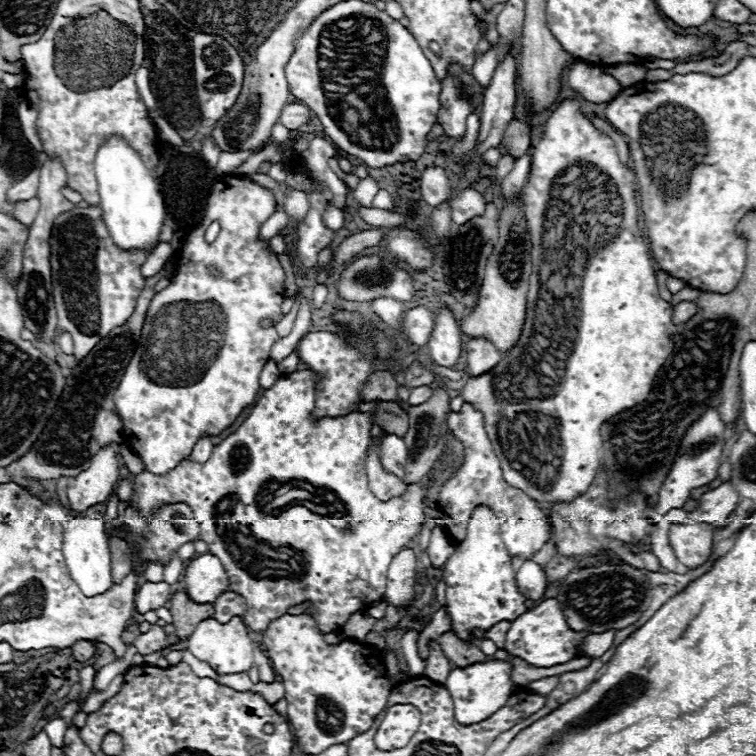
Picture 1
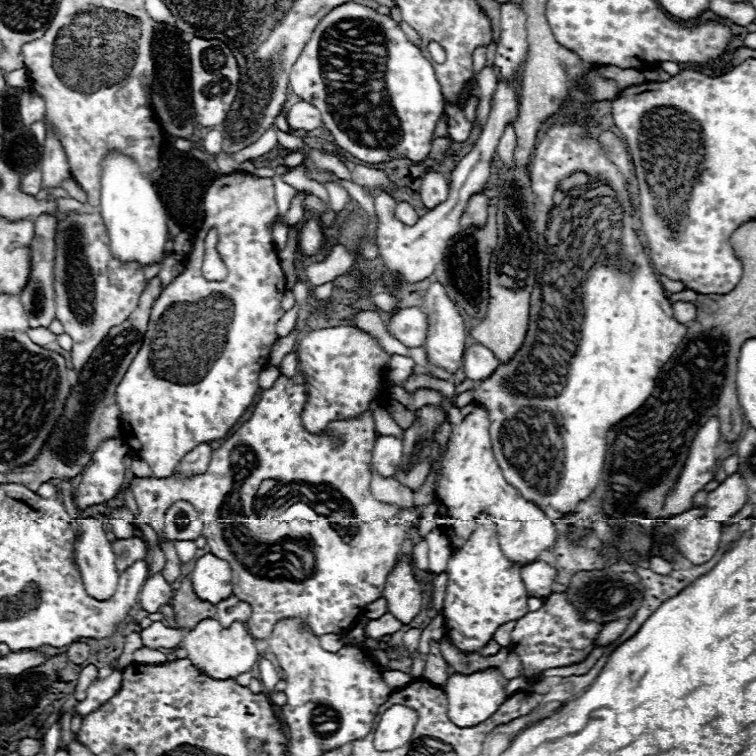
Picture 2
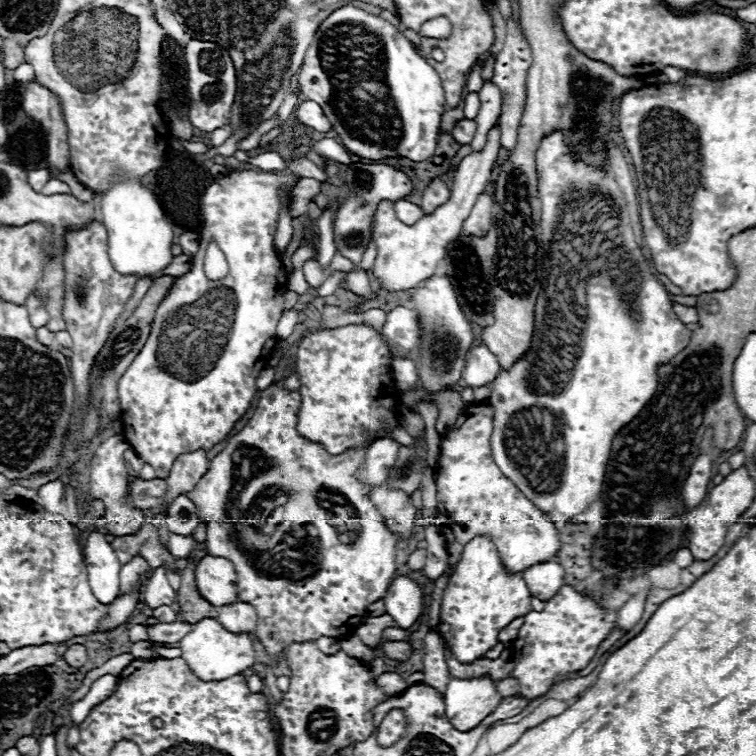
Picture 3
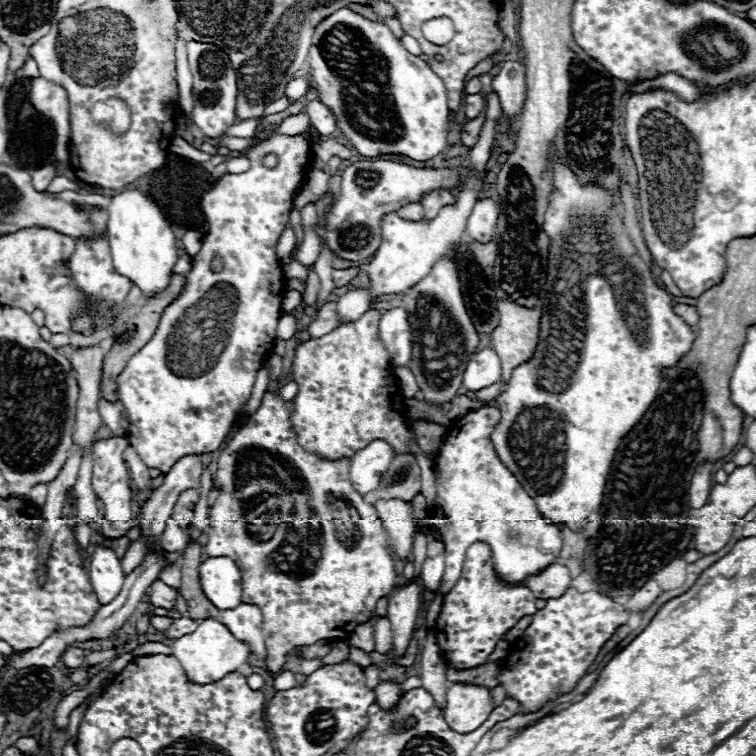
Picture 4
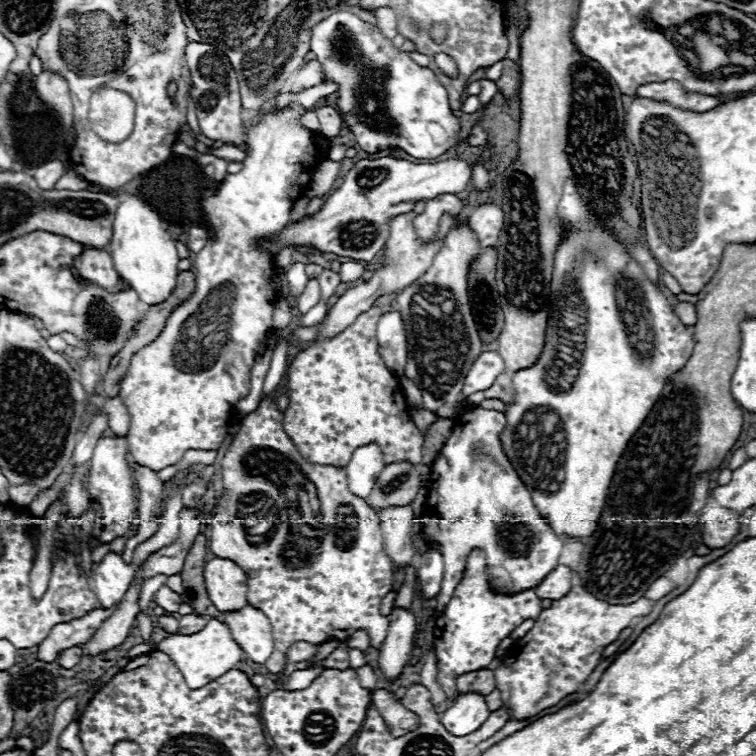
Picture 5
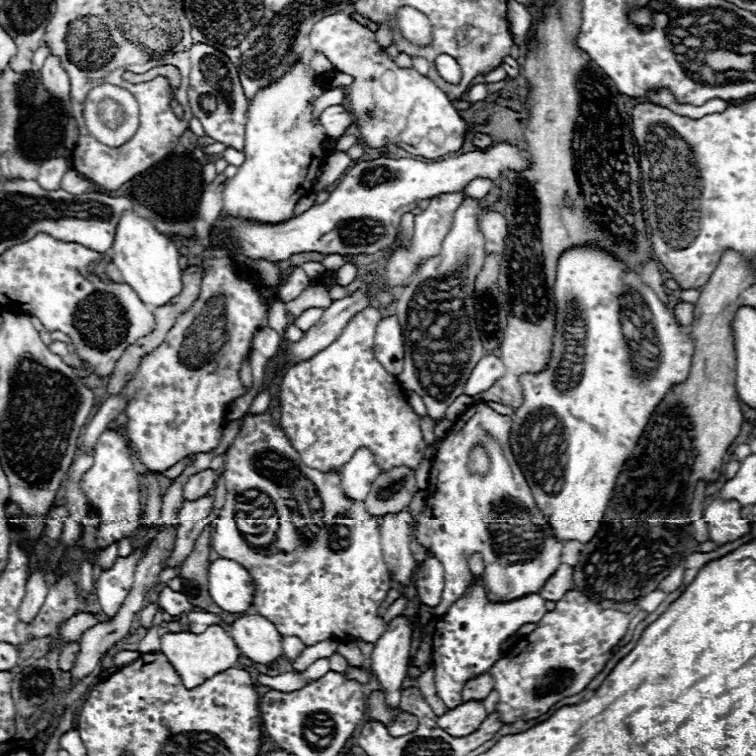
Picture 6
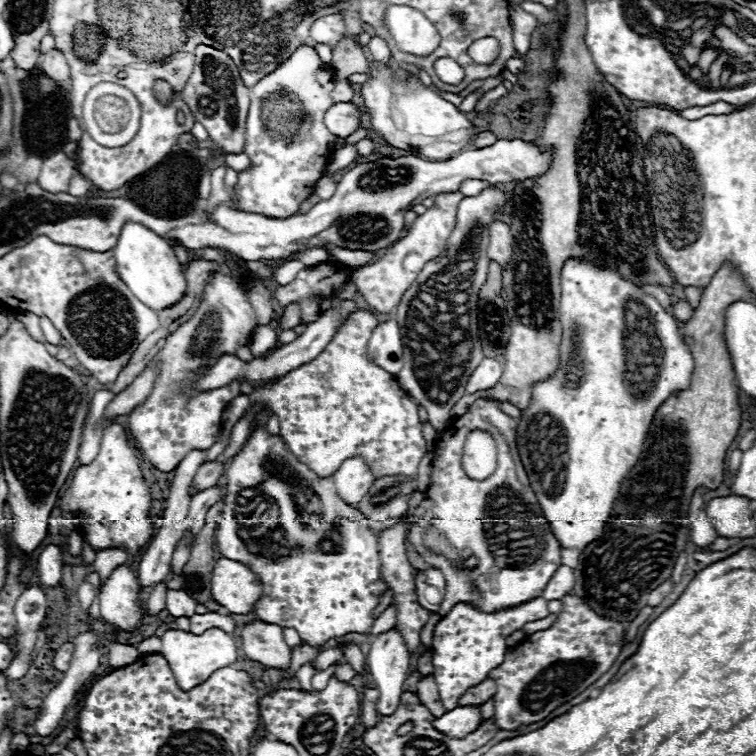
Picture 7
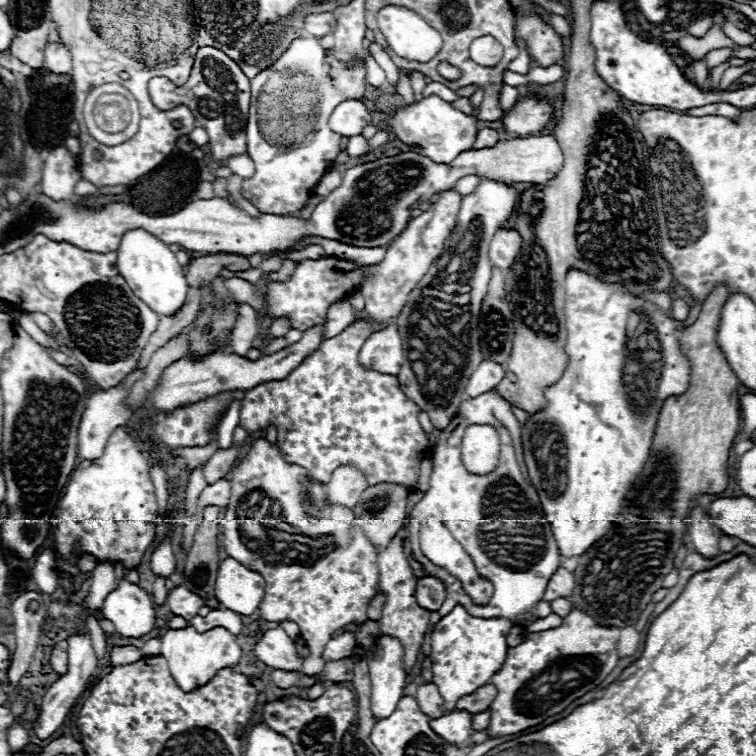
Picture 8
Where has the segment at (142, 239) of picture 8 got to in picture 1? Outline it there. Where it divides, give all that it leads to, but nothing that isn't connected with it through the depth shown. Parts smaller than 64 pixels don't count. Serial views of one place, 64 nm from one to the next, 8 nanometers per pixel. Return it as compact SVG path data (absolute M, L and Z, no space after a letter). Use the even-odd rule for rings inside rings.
M110 138L96 154L94 162L102 220L114 240L122 250L132 248L156 248L160 244L160 230L164 226L164 200L158 190L152 172L146 170L144 162L138 158L122 138Z

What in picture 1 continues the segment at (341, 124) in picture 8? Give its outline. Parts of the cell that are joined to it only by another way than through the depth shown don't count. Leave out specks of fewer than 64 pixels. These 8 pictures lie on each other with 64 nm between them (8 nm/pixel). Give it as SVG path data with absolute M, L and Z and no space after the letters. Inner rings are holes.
M294 102L294 104L286 104L282 108L282 114L280 114L280 122L288 128L288 130L298 130L300 126L304 124L310 124L314 120L314 114L312 110L302 104L302 102Z

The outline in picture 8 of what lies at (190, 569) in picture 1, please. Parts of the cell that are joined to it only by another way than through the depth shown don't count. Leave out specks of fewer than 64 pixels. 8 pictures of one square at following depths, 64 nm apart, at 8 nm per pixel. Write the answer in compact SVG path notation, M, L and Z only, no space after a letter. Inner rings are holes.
M226 558L220 562L218 578L216 578L216 598L228 610L234 610L242 616L250 616L258 610L266 582L260 572L254 572L242 566L234 558Z

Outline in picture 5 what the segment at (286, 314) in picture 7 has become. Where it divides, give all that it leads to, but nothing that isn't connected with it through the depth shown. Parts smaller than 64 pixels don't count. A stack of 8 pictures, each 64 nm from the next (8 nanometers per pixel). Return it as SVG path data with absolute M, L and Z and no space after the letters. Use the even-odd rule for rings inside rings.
M312 278L312 280L308 280L304 292L298 296L298 300L296 300L296 304L294 304L294 310L298 310L298 312L304 314L304 312L308 312L312 306L316 306L318 302L320 302L320 287L318 280Z

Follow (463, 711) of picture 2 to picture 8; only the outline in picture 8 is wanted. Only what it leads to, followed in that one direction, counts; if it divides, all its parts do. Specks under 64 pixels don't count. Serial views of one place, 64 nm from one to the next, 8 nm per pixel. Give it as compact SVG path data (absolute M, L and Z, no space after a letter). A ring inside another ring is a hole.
M450 712L442 718L434 718L430 722L430 728L440 736L444 738L446 742L462 748L470 736L472 736L472 714L466 714L466 712Z

